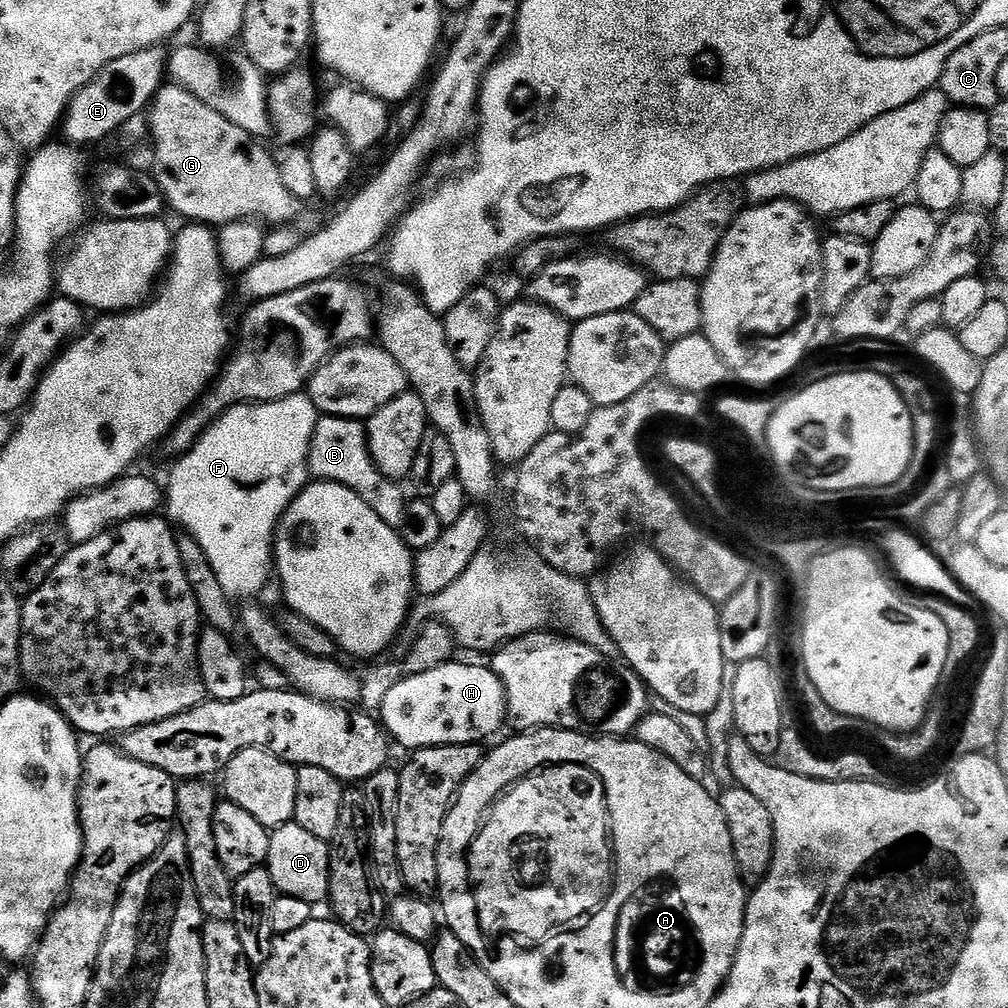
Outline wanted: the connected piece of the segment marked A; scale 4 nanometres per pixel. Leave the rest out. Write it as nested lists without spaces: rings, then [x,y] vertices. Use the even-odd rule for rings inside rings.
[[[656,872],[648,880],[640,880],[628,897],[616,903],[616,924],[612,924],[612,972],[620,980],[624,992],[640,994],[640,986],[646,980],[658,982],[658,996],[670,996],[672,990],[680,988],[674,982],[688,974],[688,964],[704,965],[704,940],[700,940],[700,928],[692,920],[688,900],[680,889],[680,880],[672,872]],[[674,972],[674,982],[672,982]]]

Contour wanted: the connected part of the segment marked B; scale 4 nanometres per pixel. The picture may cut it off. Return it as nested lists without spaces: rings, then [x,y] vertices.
[[[325,415],[317,419],[308,447],[308,474],[317,481],[341,484],[354,490],[354,494],[358,494],[358,498],[362,498],[362,502],[366,502],[366,506],[370,506],[370,510],[374,510],[374,514],[386,522],[386,526],[397,530],[402,526],[408,509],[405,489],[378,470],[368,450],[367,427],[360,420]]]

